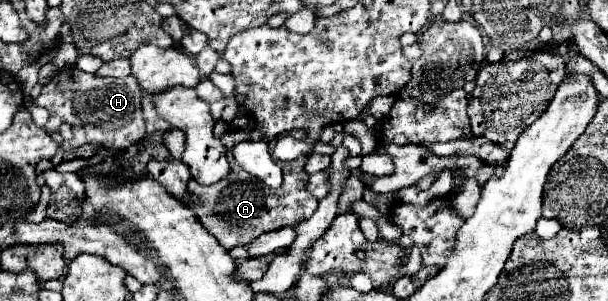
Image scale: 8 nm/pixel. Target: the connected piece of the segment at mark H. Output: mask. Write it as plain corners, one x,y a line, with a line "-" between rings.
77,67
61,69
55,79
43,85
41,95
35,99
35,105
45,107
49,111
47,131
59,129
63,121
69,125
91,125
99,127
101,131
87,131
91,143
101,143
103,147
111,149
125,149
135,141
145,137
145,121
141,115
141,87
133,75
113,79
113,77
99,77
83,73

